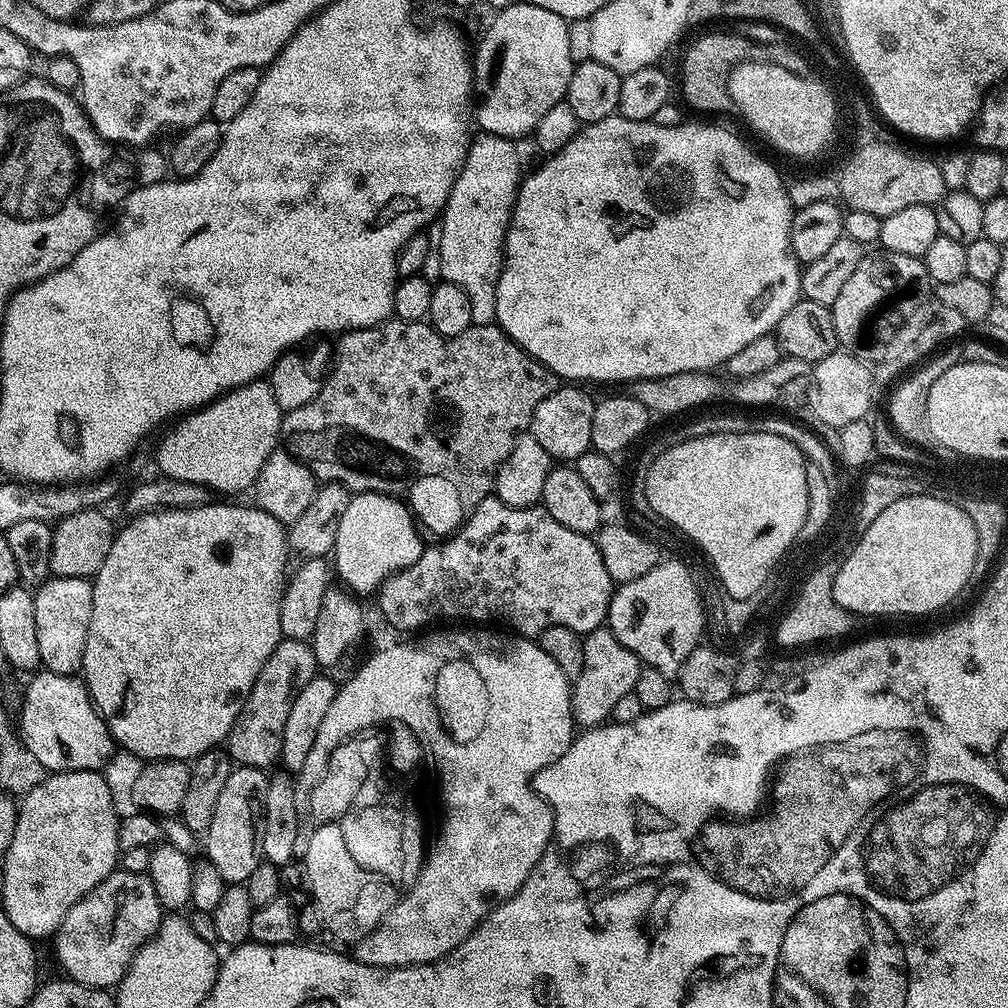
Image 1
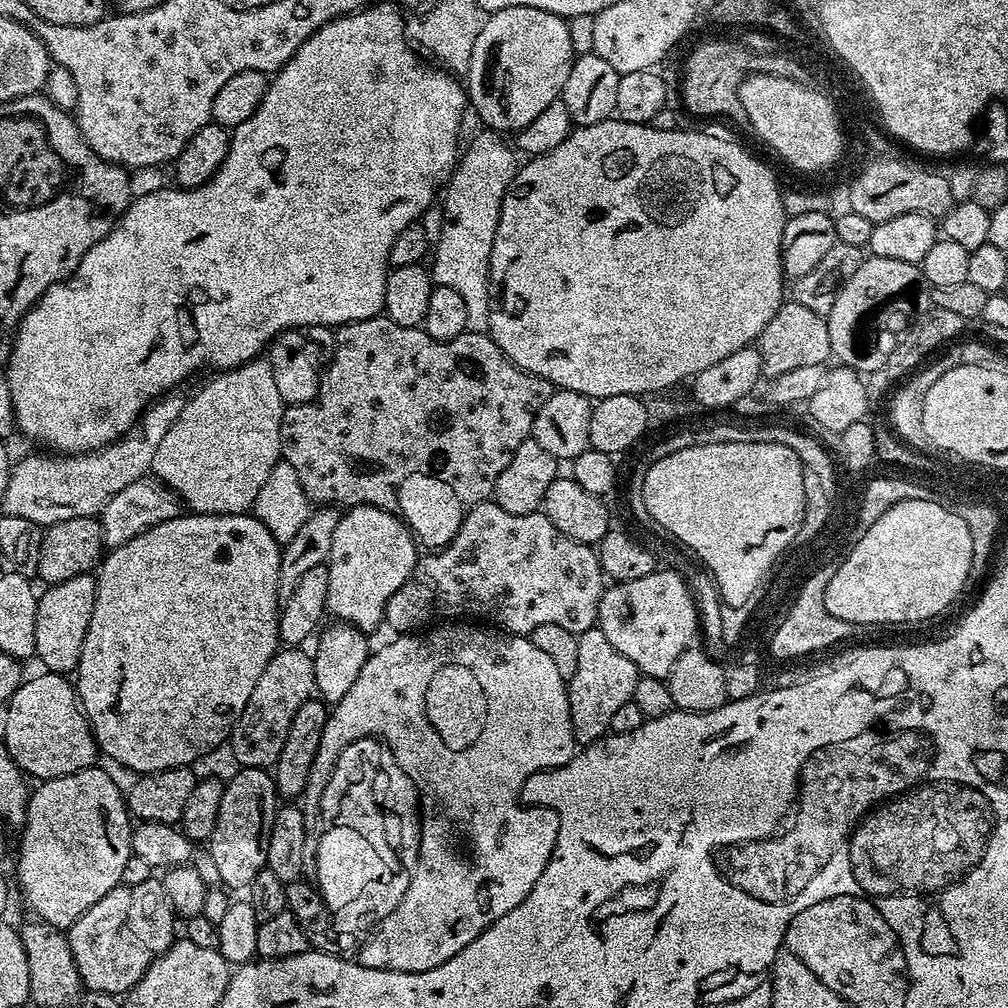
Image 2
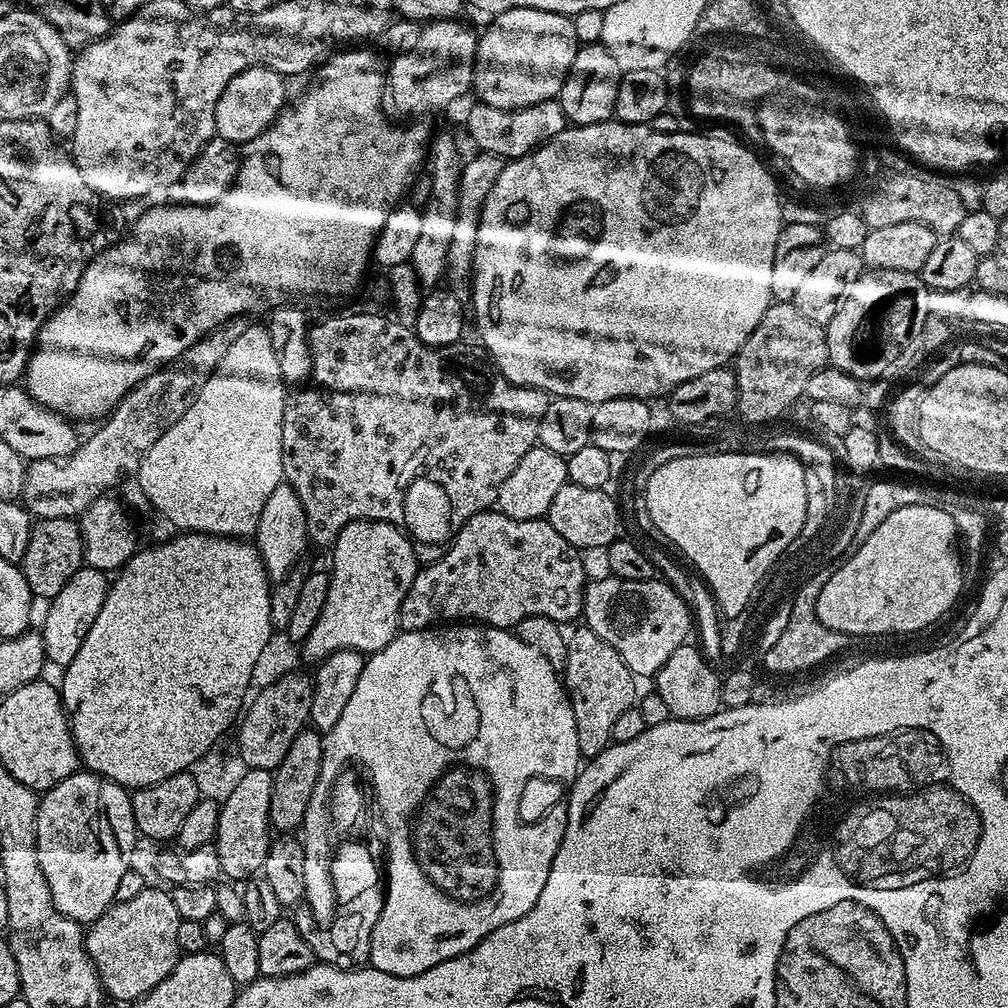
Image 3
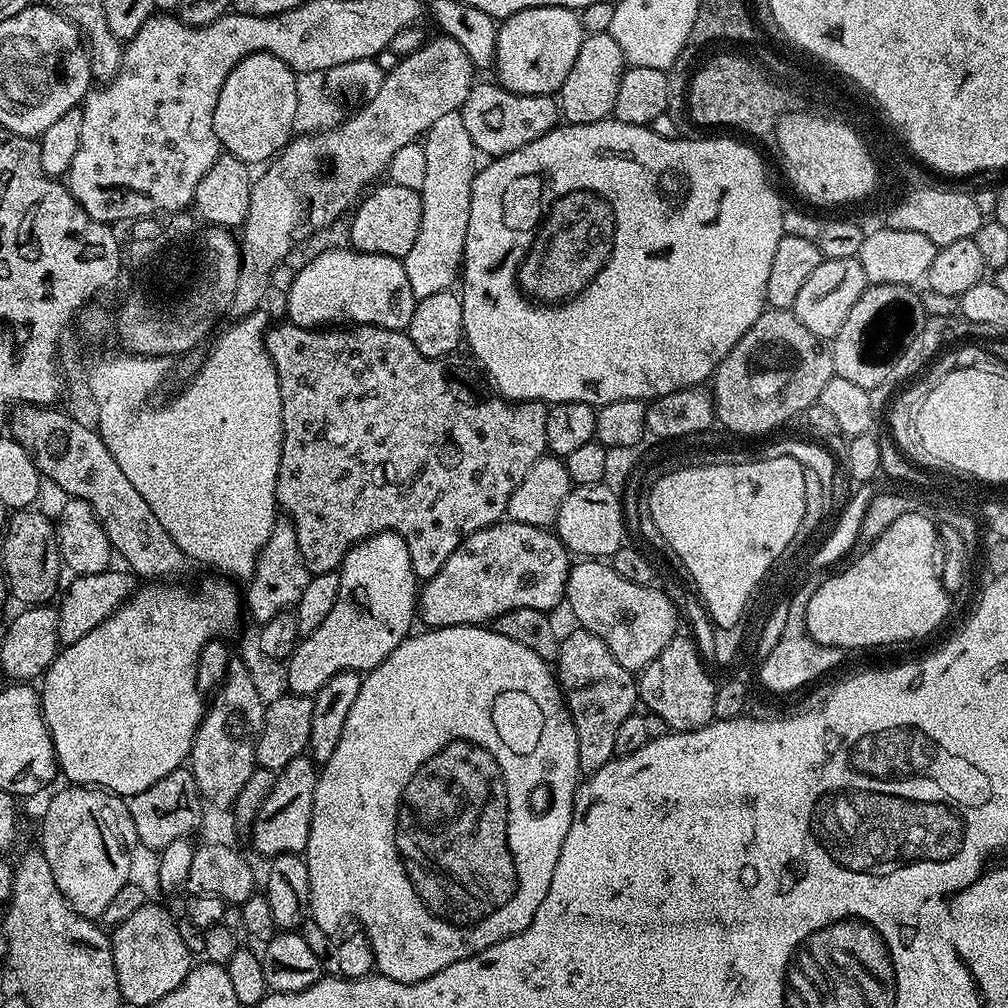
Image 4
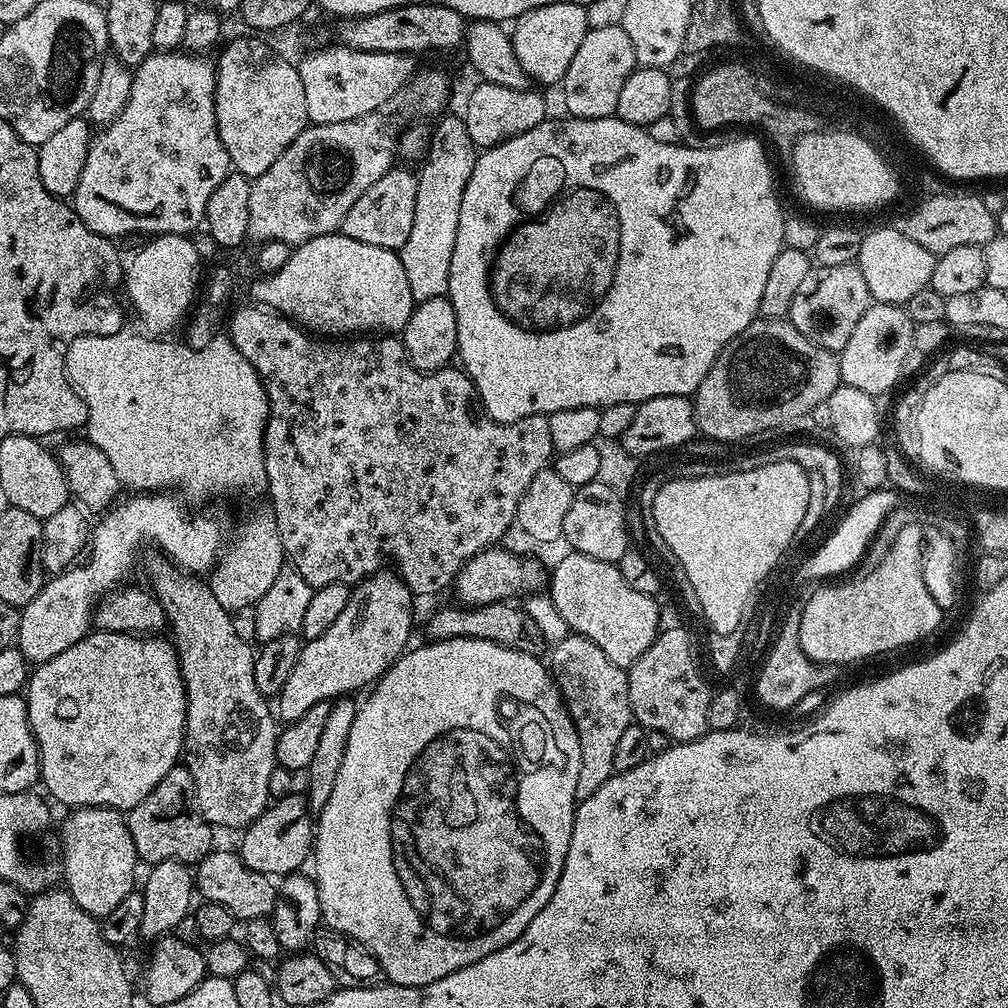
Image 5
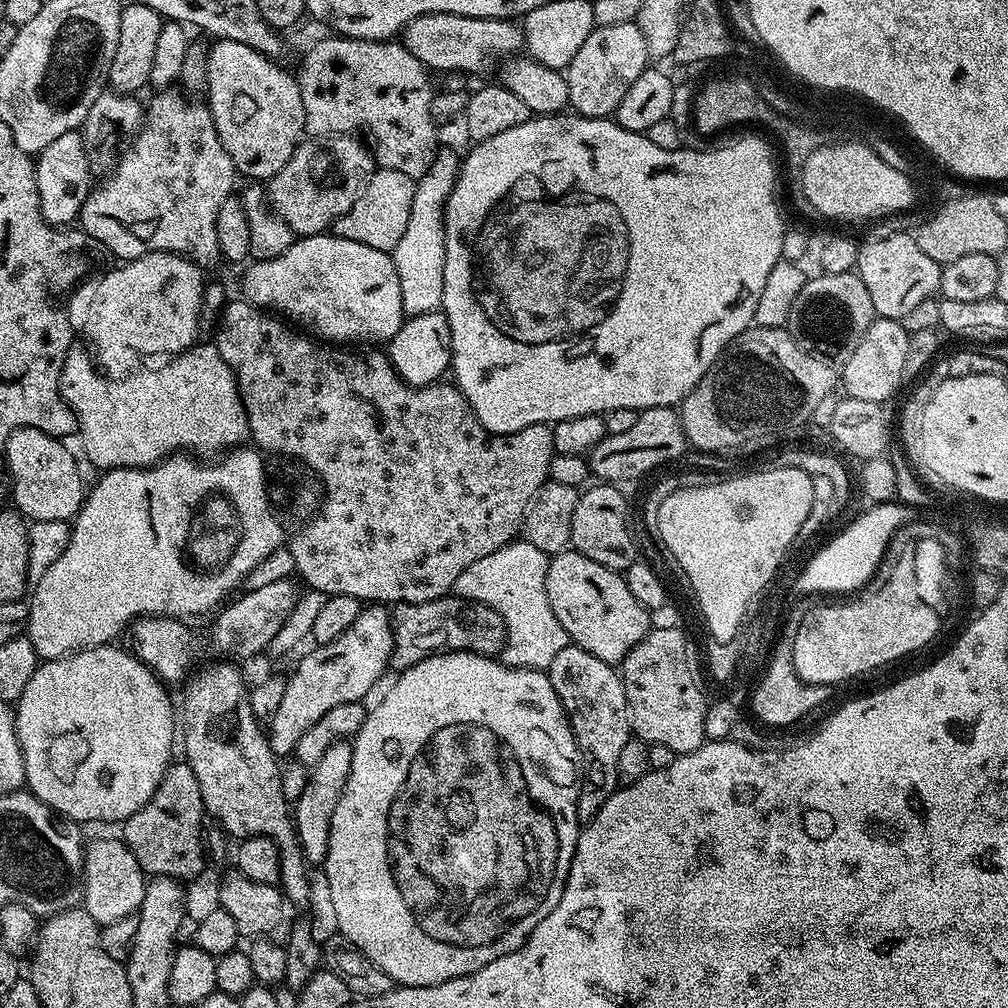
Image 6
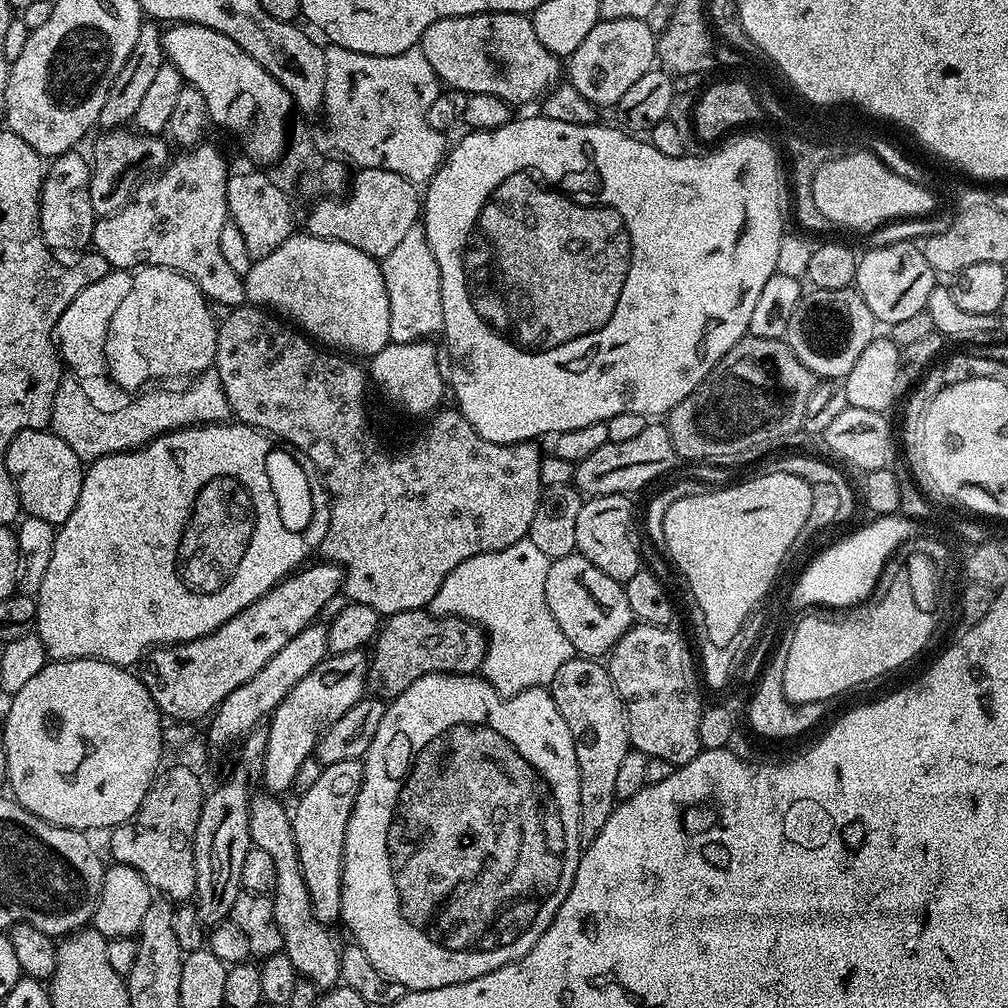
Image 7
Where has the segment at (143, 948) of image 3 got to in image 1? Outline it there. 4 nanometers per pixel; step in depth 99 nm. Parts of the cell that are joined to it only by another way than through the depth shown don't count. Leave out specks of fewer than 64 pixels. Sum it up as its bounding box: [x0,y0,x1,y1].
[54,870,162,989]

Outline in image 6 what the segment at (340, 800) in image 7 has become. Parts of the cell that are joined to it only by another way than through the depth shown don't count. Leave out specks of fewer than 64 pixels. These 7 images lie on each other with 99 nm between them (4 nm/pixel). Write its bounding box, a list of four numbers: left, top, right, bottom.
[294,740,352,865]

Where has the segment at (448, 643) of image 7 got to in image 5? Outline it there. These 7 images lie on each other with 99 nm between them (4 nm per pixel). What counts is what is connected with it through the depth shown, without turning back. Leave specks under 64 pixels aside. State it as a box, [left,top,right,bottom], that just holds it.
[428,600,546,656]

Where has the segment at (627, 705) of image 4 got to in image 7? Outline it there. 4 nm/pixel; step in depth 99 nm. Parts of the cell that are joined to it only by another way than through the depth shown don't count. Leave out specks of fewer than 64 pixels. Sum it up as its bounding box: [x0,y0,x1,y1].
[550,654,630,846]

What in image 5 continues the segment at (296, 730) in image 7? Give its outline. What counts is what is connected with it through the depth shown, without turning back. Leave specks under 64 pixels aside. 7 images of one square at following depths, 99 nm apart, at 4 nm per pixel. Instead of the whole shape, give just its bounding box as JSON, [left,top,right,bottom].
[278,570,414,722]

